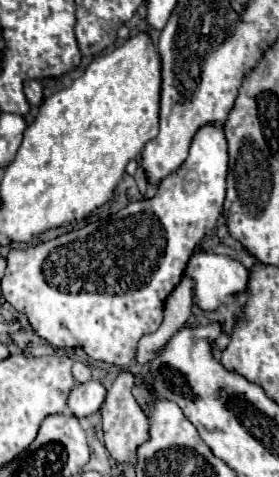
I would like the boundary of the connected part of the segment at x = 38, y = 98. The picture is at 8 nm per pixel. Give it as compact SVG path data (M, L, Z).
M36 79L24 81L24 95L30 105L40 105L42 103L42 85Z

